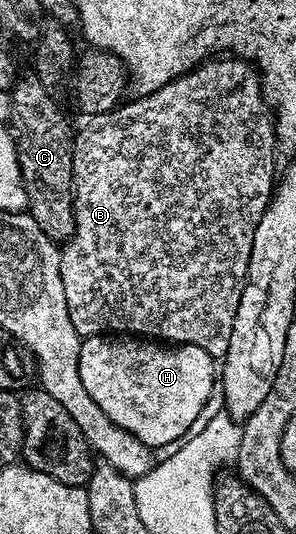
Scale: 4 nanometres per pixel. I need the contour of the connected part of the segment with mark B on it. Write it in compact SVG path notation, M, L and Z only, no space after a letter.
M235 56L213 57L194 67L189 74L158 88L158 92L150 92L135 100L137 102L125 101L105 114L91 115L87 119L88 127L77 129L72 139L72 207L76 210L76 231L63 243L60 252L62 288L66 292L70 320L82 336L127 332L132 336L197 346L213 360L220 360L230 348L230 332L234 332L234 316L238 312L238 300L242 300L244 281L248 275L254 230L258 220L262 220L262 212L268 206L278 178L274 114L264 96L262 79L256 67L251 61Z

